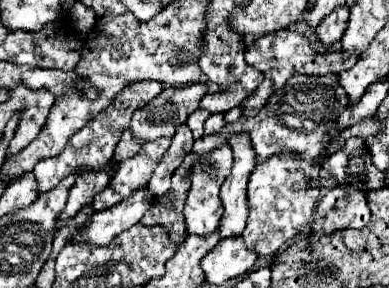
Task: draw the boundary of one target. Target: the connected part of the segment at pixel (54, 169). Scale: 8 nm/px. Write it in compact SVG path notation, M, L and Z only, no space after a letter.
M134 82L130 86L124 86L122 92L118 92L118 96L114 98L114 102L110 102L110 106L98 116L102 120L102 128L90 128L90 124L86 124L80 132L76 132L70 142L68 142L68 148L62 150L62 154L54 156L54 158L44 158L42 162L38 162L34 166L34 176L38 180L38 192L48 192L52 190L64 176L68 176L70 172L78 170L78 172L84 172L84 170L94 170L94 168L102 168L110 156L114 154L114 148L124 132L124 128L128 128L130 124L130 118L132 114L146 106L154 96L158 96L162 90L162 84L160 82Z

